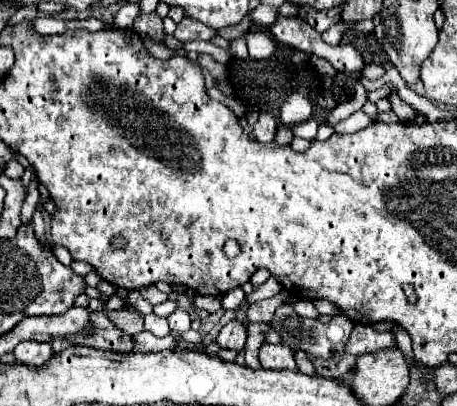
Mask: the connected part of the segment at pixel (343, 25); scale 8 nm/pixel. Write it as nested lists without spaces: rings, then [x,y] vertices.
[[[340,19],[340,21],[334,23],[330,29],[324,31],[324,41],[330,43],[330,45],[338,45],[338,43],[342,41],[344,33],[348,33],[352,27],[354,27],[352,21],[344,21],[344,19]]]

